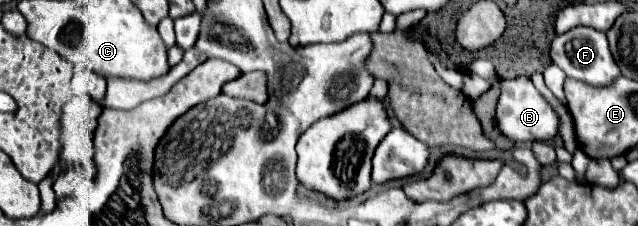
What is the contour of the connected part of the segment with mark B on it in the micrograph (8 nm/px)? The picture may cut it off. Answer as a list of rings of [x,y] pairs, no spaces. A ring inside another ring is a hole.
[[[477,58],[469,66],[469,70],[473,74],[479,74],[491,86],[499,86],[501,94],[499,94],[499,100],[497,100],[495,120],[497,120],[499,132],[505,138],[509,138],[511,142],[549,142],[551,138],[557,136],[559,118],[551,110],[551,106],[545,102],[545,98],[535,90],[535,86],[531,84],[529,78],[519,76],[519,78],[513,78],[513,80],[503,80],[503,78],[499,78],[499,74],[495,72],[491,60],[487,60],[487,58]]]

